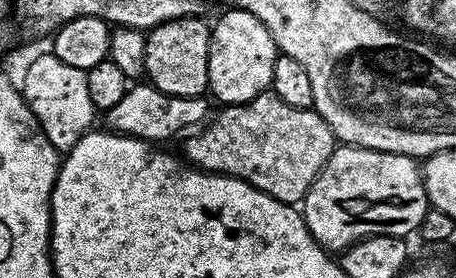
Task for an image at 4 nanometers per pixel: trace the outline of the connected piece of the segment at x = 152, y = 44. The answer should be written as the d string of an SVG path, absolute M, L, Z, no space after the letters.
M203 18L166 21L146 35L146 65L144 75L147 82L167 95L190 97L204 95L208 86L208 54L212 32Z

